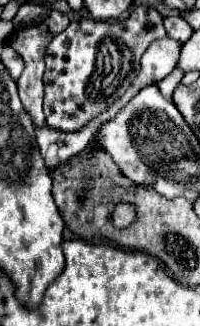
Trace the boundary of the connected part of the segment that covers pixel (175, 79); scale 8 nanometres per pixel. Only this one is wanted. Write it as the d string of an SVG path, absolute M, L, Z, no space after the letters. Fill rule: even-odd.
M174 69L169 76L167 76L162 82L159 82L158 87L162 92L163 96L172 102L172 94L176 86L180 83L183 78L183 73L180 69Z

